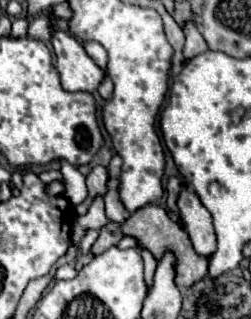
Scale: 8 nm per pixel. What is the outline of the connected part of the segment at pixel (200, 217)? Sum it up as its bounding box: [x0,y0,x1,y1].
[178,188,216,258]

